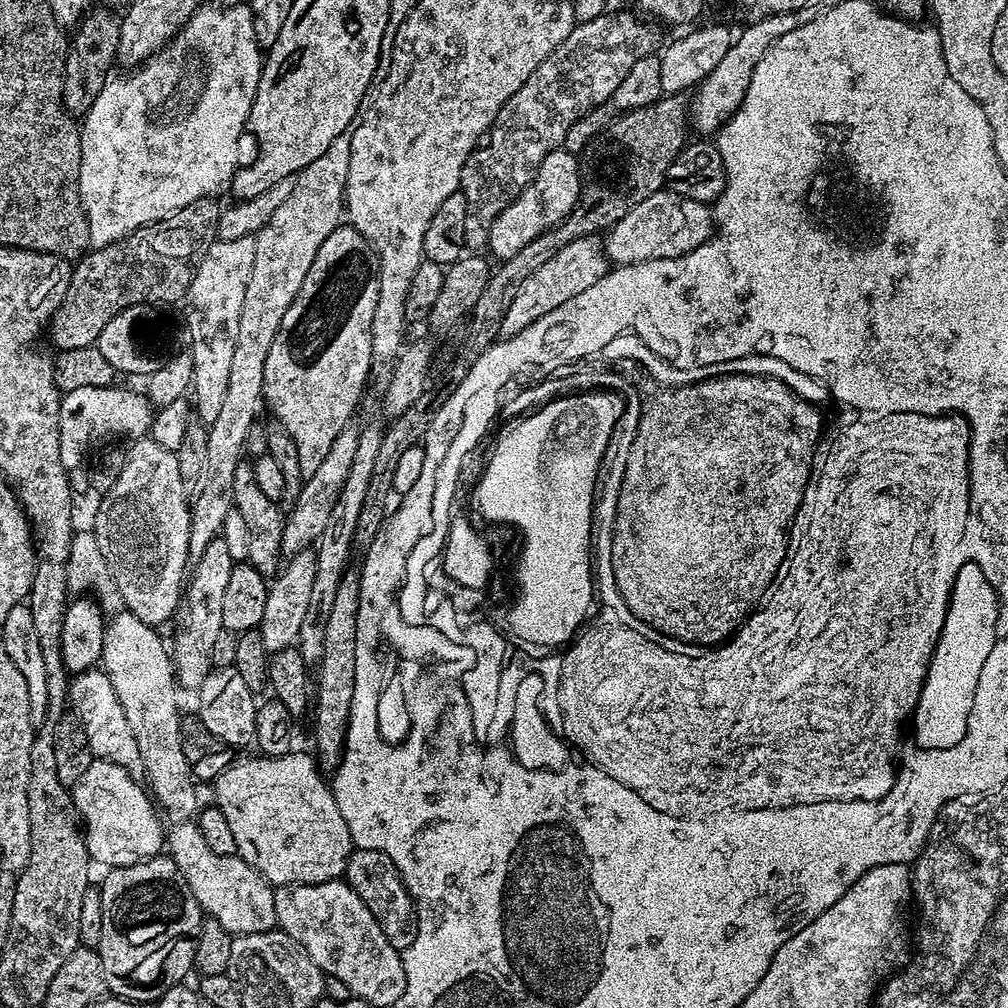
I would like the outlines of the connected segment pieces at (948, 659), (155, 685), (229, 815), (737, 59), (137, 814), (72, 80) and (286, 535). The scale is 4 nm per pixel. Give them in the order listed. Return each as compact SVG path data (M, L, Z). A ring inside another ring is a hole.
M965 562L954 578L944 625L932 651L932 661L928 663L924 679L928 696L920 696L924 704L964 704L964 700L968 700L968 704L974 706L972 684L978 686L982 666L986 666L986 658L990 658L990 650L994 650L999 613L1000 601L985 574L978 564Z
M127 610L113 615L104 626L100 664L110 678L110 686L114 686L114 694L118 694L118 702L122 702L122 711L126 713L126 722L130 722L134 742L138 742L146 784L155 803L176 816L172 818L192 818L198 812L198 784L186 762L186 754L182 754L182 709L176 705L178 685L172 658L166 640L164 644L156 632L159 631L153 625L142 622Z
M293 750L284 756L261 755L260 760L244 760L241 764L232 762L214 781L214 804L222 810L230 831L234 833L240 859L258 870L273 886L321 884L339 880L347 873L348 856L354 850L346 818L342 818L338 802L334 802L329 781L320 777L322 772L317 761L309 753L308 756L304 752Z
M815 7L794 10L793 12L783 12L773 16L762 16L753 19L752 25L744 33L737 35L733 39L730 50L726 50L726 58L718 62L718 66L708 77L695 89L694 95L690 100L690 124L693 129L700 132L709 132L715 134L720 131L724 121L732 113L740 108L740 103L744 100L746 90L750 86L750 78L762 58L762 54L778 38L790 34L798 26L810 22L816 17L817 9Z
M94 758L70 790L93 863L98 862L105 868L124 867L161 855L166 844L166 828L156 817L157 809L149 793L138 784L141 783L124 767Z
M102 8L89 11L76 26L70 38L63 74L63 104L73 116L82 116L88 112L101 93L109 75L109 68L116 60L120 41L120 20L110 11Z
M349 422L334 438L322 466L314 470L312 476L307 477L300 485L300 493L292 508L287 509L284 518L284 529L282 530L282 544L280 551L285 557L297 556L303 548L312 548L325 529L329 521L330 509L334 502L338 502L338 494L342 494L342 486L346 482L346 474L350 474L350 466L354 464L354 454L358 451L358 438L360 428L355 423Z

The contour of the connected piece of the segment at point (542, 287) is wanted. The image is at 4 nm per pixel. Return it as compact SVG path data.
M599 235L583 236L562 246L562 250L558 250L558 254L550 258L550 262L538 266L538 270L534 270L528 275L526 282L518 286L518 294L514 294L510 306L506 306L500 336L507 338L526 330L526 326L530 326L530 322L538 322L542 314L550 314L550 310L562 306L562 302L578 298L578 294L586 290L586 286L594 286L594 282L598 282L598 278L605 276L609 270L610 261L604 255L604 245Z

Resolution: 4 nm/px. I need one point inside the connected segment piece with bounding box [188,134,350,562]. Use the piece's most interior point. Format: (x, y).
(284, 251)

